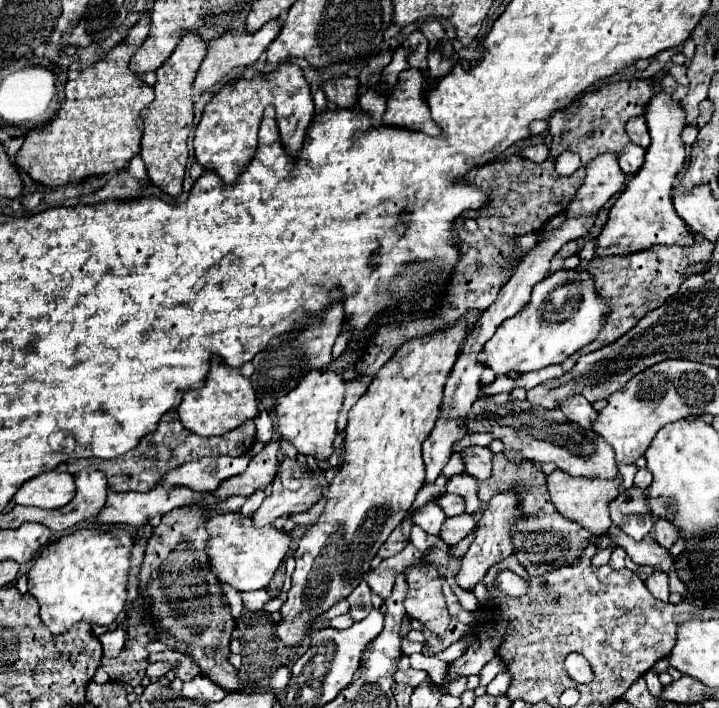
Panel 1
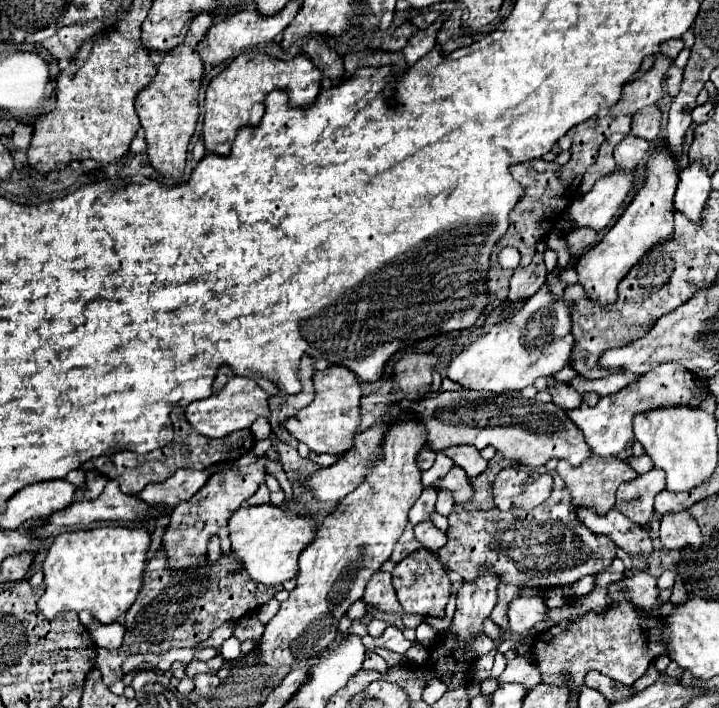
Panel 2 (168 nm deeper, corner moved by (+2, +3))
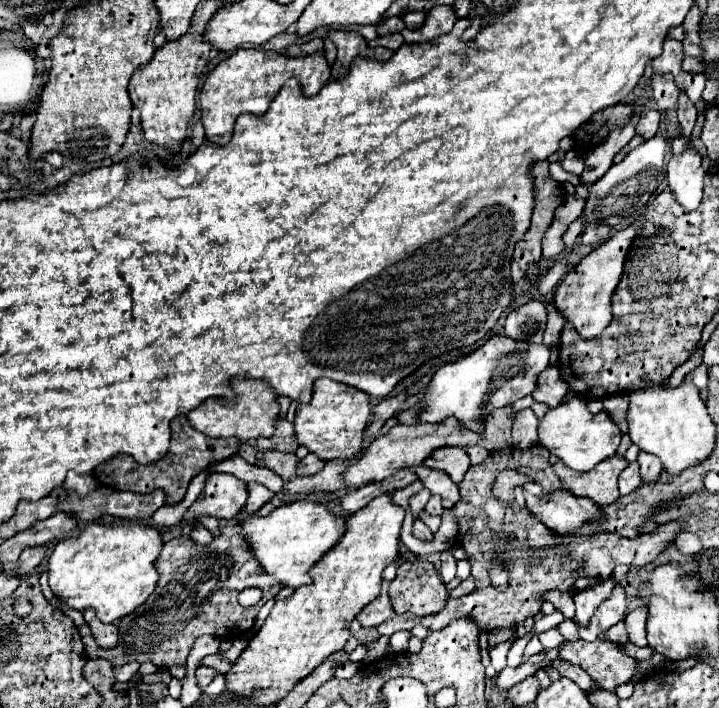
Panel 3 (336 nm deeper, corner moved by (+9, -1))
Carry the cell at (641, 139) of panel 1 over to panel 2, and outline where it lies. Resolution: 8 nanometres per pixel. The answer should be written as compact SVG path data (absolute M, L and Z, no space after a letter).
M658 106L642 108L636 114L636 118L632 120L632 132L630 134L646 138L646 140L656 140L660 134L660 120L662 120L662 112Z

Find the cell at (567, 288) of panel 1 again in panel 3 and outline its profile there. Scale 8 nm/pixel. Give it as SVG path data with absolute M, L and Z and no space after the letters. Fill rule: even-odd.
M503 334L489 338L475 352L459 358L457 362L443 364L429 384L425 394L425 410L421 412L421 422L441 422L447 416L455 416L467 428L481 432L483 420L493 408L513 404L515 400L531 394L537 386L537 376L547 366L551 366L551 350L545 344L535 344L529 340L515 340ZM533 346L533 356L527 354Z

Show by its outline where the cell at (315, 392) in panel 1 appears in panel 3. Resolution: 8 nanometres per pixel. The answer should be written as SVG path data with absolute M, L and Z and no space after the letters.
M319 378L313 384L313 398L301 404L295 414L295 438L301 446L309 448L323 462L333 458L355 458L361 452L363 430L371 422L369 396L353 386L333 382L329 378Z

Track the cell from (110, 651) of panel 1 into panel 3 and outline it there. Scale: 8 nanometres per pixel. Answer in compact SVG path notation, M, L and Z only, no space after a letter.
M85 610L83 616L85 616L85 622L91 628L91 634L93 634L97 646L101 646L105 650L115 648L115 644L117 644L117 626L103 626L93 610Z

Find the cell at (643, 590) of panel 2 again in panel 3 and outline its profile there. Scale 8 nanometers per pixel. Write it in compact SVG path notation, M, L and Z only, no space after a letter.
M615 586L615 590L611 592L611 596L595 610L595 614L591 616L587 626L577 626L579 628L579 638L591 642L597 640L599 634L607 632L611 626L615 626L617 622L621 622L625 618L627 612L627 594L623 590L623 586Z

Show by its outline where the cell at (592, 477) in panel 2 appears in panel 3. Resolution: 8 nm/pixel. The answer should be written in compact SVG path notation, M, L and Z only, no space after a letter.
M611 456L609 460L603 460L601 464L597 464L597 468L589 472L573 472L561 462L557 462L553 470L563 480L569 492L573 492L575 496L587 496L597 506L607 506L619 498L617 476L625 466L627 466L625 458Z

